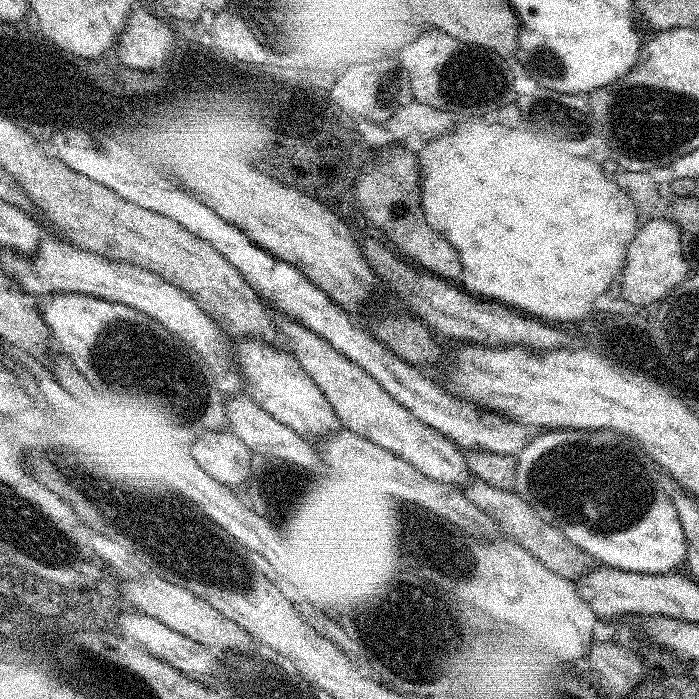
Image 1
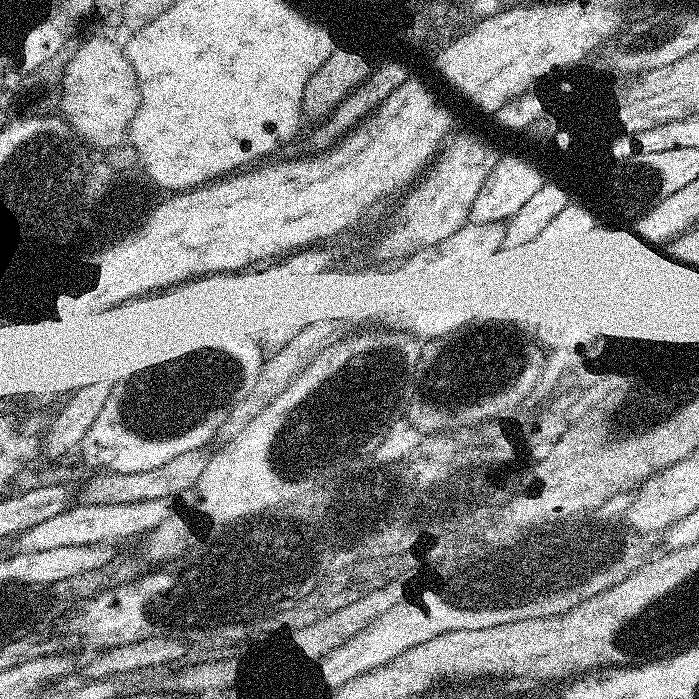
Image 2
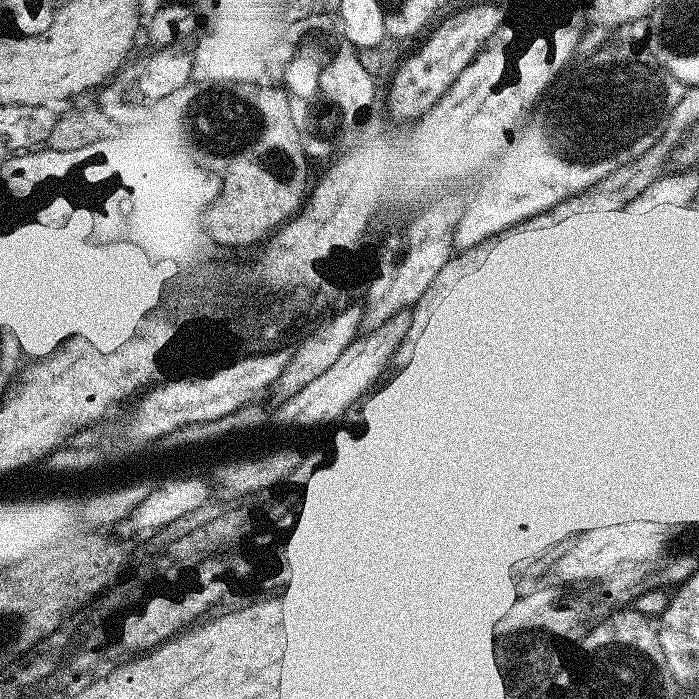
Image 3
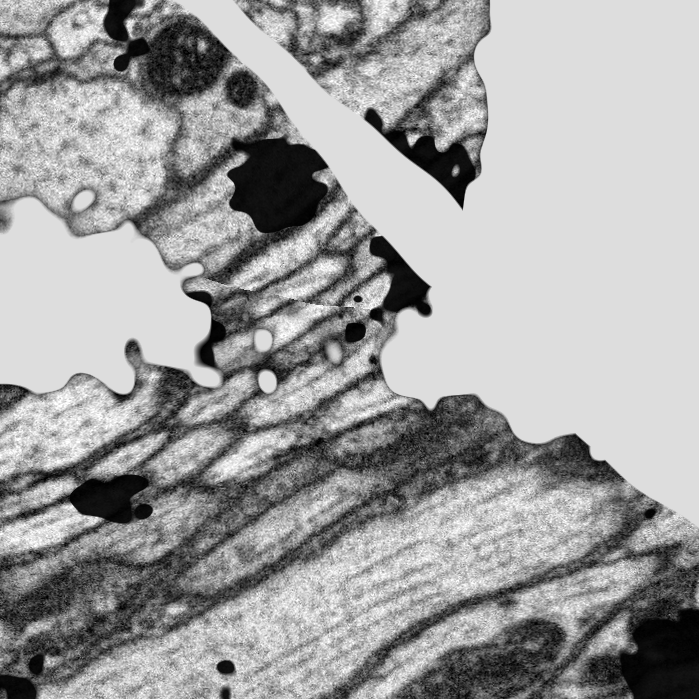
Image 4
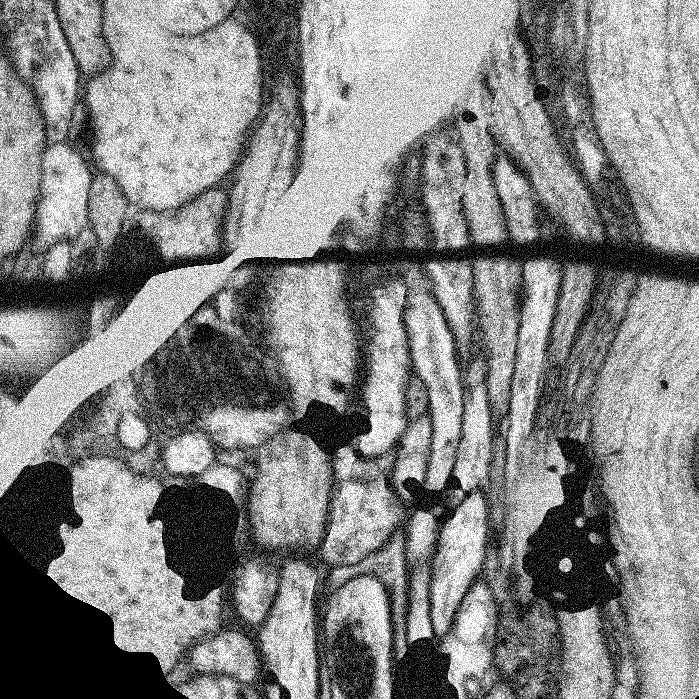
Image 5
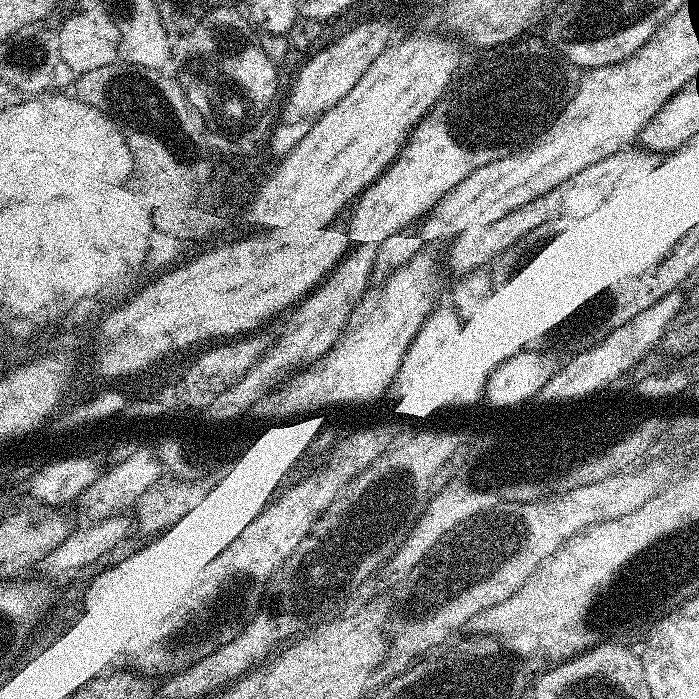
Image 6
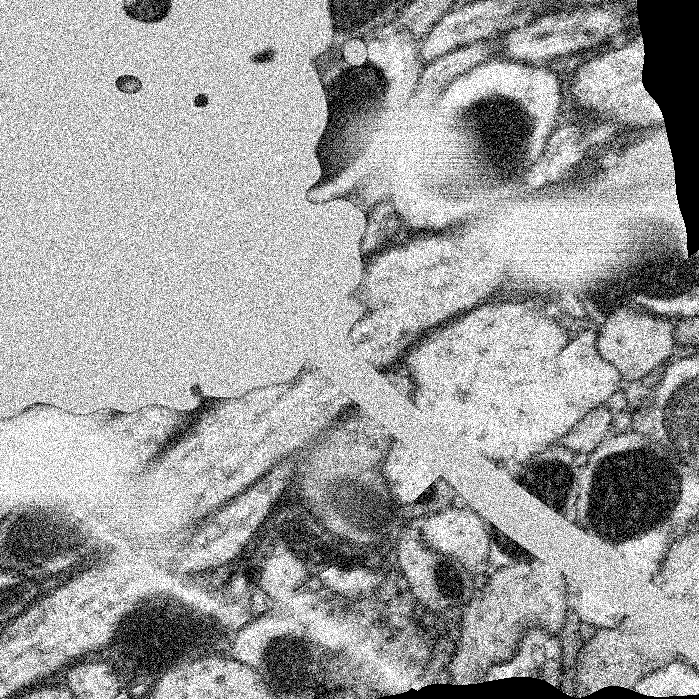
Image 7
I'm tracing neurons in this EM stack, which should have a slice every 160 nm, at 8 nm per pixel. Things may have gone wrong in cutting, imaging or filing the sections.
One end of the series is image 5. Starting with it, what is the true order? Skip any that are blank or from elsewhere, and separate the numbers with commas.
5, 4, 3, 6, 7, 2, 1

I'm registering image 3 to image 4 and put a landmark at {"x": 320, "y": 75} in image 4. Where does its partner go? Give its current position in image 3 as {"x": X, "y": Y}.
{"x": 326, "y": 187}

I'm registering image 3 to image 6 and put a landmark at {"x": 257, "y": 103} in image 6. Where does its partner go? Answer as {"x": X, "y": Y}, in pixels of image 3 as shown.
{"x": 344, "y": 107}

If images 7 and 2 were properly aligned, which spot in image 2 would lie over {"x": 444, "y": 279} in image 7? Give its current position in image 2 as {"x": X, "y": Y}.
{"x": 226, "y": 221}

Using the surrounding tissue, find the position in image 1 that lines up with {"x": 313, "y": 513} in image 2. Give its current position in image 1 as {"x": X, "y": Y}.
{"x": 446, "y": 632}

